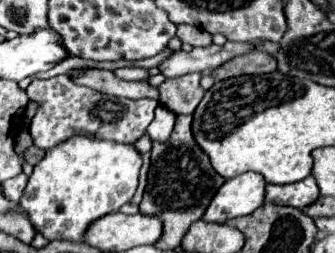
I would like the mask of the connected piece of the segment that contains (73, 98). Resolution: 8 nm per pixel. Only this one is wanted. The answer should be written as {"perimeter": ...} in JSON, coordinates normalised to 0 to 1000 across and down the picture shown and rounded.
{"perimeter":[[[170,296],[134,320],[99,312],[78,364],[90,395],[116,407],[116,431],[93,478],[87,526],[99,542],[99,573],[122,589],[152,589],[236,526],[254,526],[290,549],[349,557],[349,565],[403,565],[457,478],[457,439],[475,415],[457,391],[397,399],[397,391],[307,375],[218,328],[200,296]]]}

